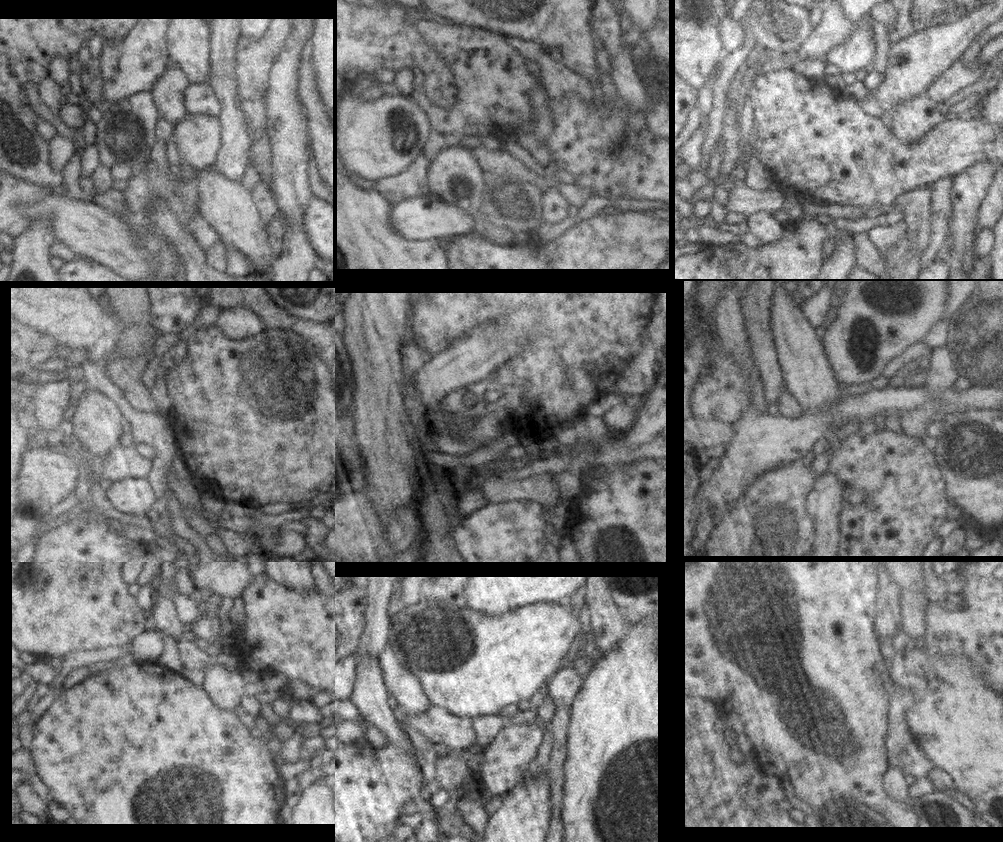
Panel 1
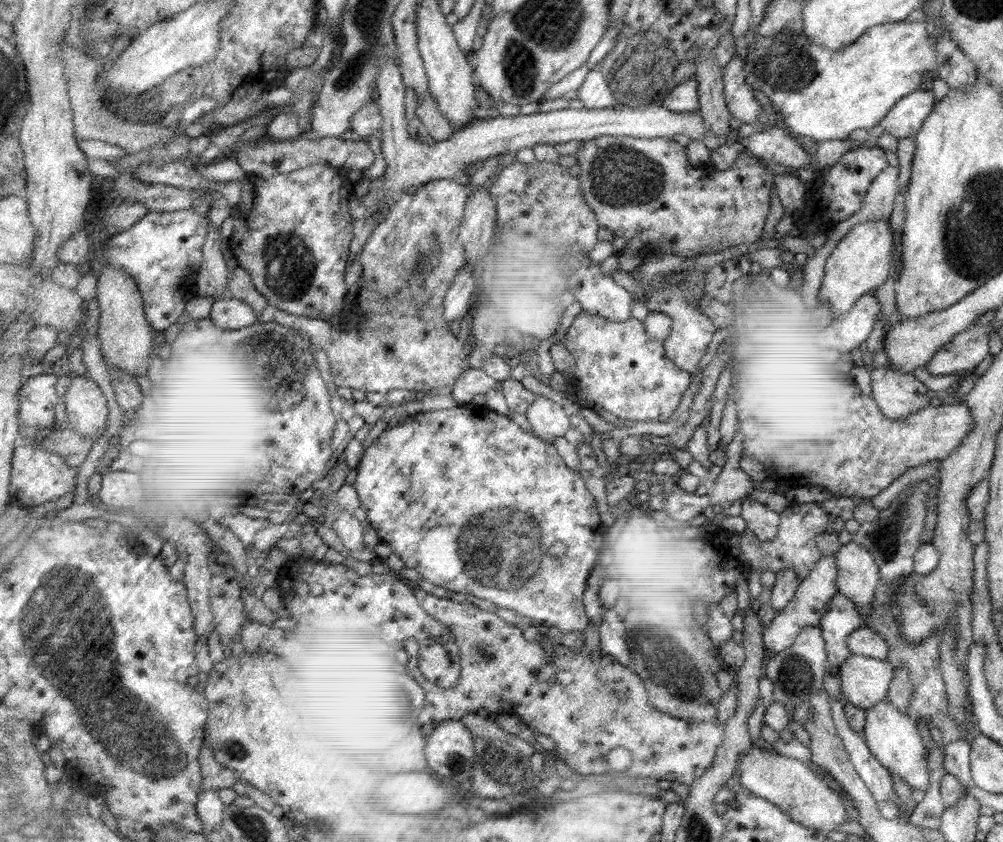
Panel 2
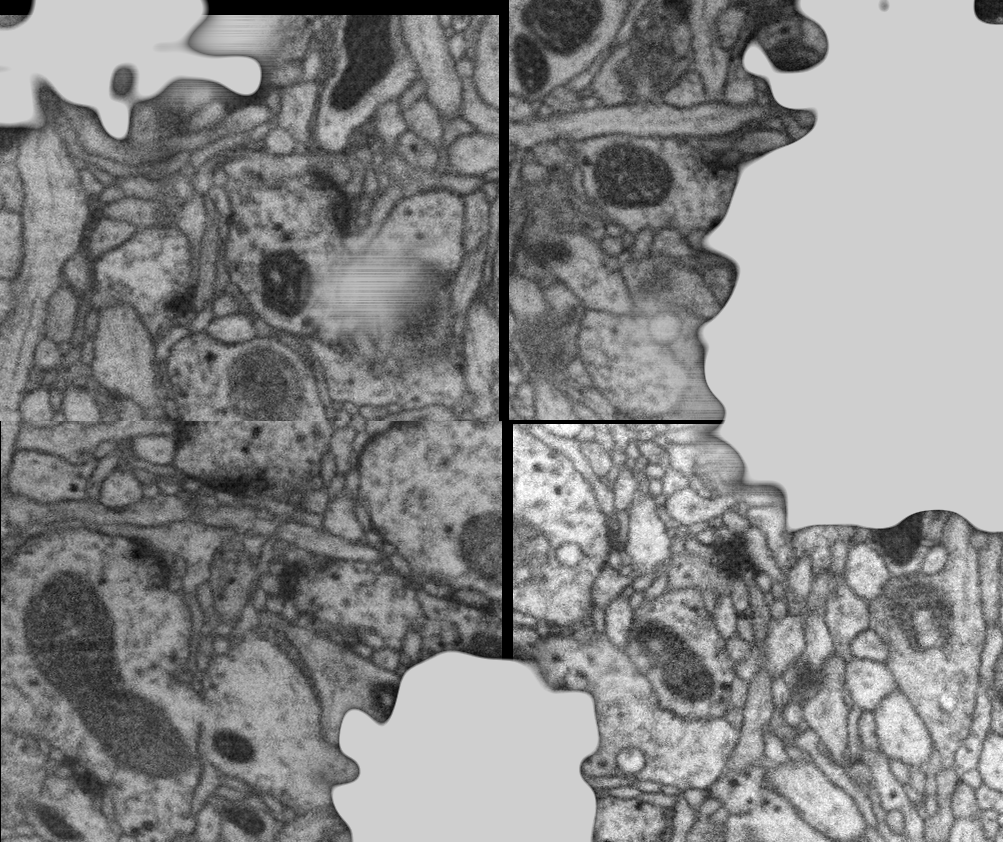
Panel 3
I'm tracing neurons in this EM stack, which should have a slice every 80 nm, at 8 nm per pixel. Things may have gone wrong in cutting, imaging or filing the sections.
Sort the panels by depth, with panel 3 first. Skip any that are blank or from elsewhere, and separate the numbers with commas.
3, 2, 1

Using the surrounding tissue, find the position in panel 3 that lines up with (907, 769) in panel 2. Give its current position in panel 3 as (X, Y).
(918, 771)

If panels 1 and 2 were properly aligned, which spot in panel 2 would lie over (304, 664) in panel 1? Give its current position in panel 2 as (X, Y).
(627, 401)

